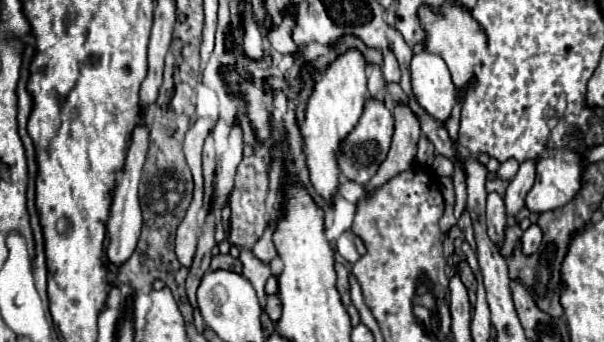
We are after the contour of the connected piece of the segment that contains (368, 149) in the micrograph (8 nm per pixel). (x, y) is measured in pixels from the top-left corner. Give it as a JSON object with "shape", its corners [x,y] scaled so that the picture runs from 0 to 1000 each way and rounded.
{"shape":[[[609,287],[596,357],[589,363],[589,374],[566,415],[566,444],[560,439],[560,491],[563,491],[563,503],[576,526],[586,526],[586,532],[603,544],[626,503],[626,485],[639,462],[642,433],[646,433],[646,409],[649,409],[649,386],[652,386],[649,327],[632,298],[626,298],[623,287]]]}

